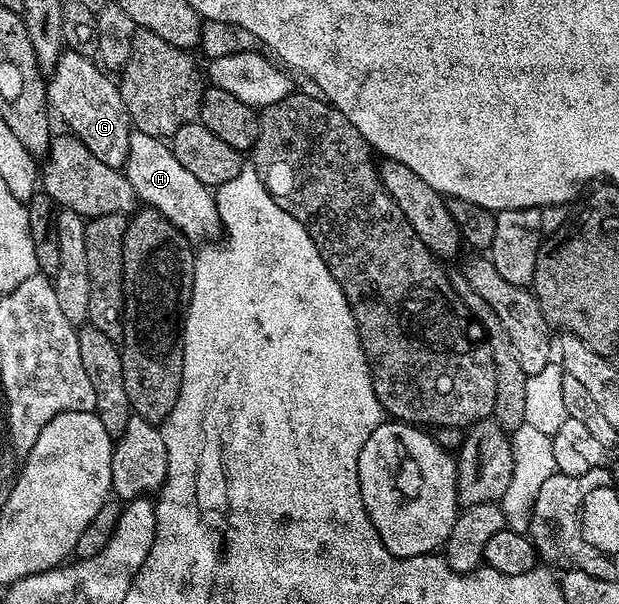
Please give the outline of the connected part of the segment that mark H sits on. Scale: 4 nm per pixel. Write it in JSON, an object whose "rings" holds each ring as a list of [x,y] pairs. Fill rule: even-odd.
{"rings":[[[132,131],[125,173],[138,199],[146,207],[157,209],[163,217],[185,233],[188,239],[215,240],[222,235],[222,224],[212,189],[197,182],[197,177],[189,174],[189,170],[185,170],[181,162],[177,162],[170,143],[164,142],[158,136]]]}

